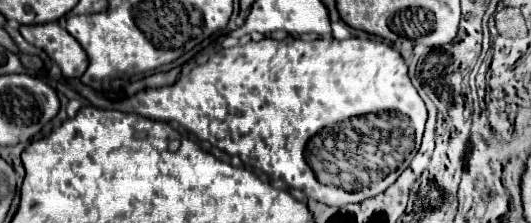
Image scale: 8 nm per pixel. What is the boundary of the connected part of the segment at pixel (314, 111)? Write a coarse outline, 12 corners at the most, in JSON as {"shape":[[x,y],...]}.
{"shape":[[313,34],[99,108],[176,121],[314,201],[386,191],[426,105],[398,51]]}

